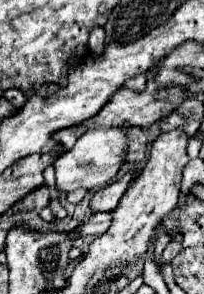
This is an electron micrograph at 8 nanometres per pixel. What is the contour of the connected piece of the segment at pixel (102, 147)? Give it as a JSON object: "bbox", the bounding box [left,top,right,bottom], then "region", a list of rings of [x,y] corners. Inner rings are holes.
{"bbox":[54,127,126,193],"region":[[[102,127],[102,129],[94,129],[90,133],[86,131],[70,151],[62,153],[54,161],[56,189],[62,193],[70,193],[70,191],[76,191],[80,187],[96,189],[96,187],[110,183],[122,167],[124,151],[126,151],[126,135],[120,127],[110,127],[110,129]]]}

